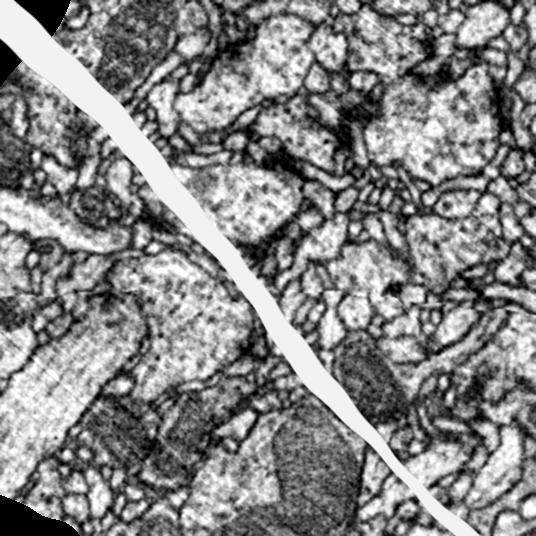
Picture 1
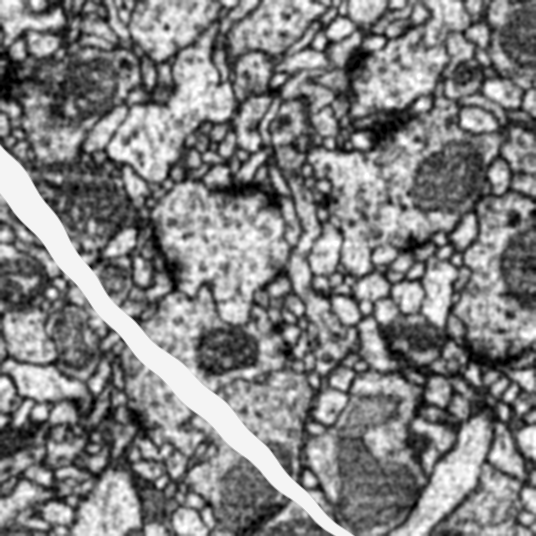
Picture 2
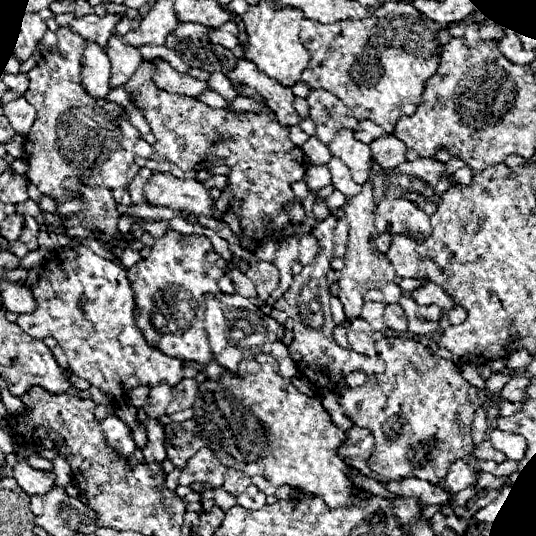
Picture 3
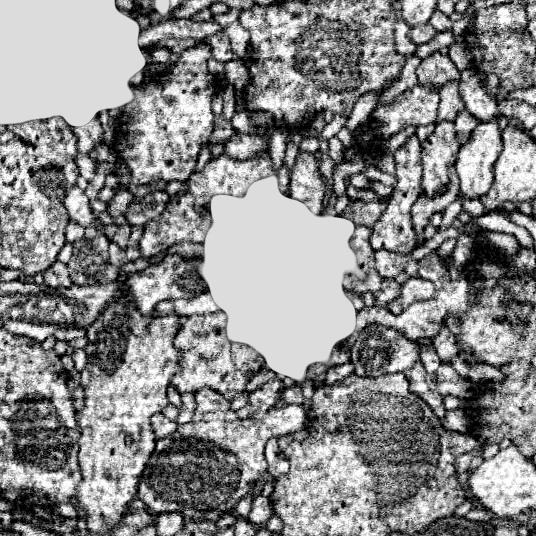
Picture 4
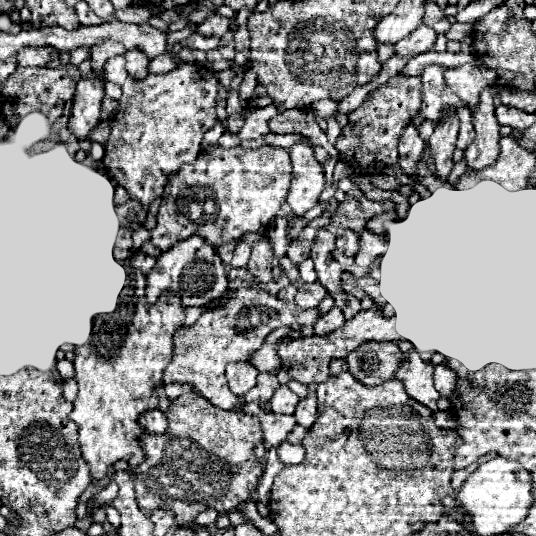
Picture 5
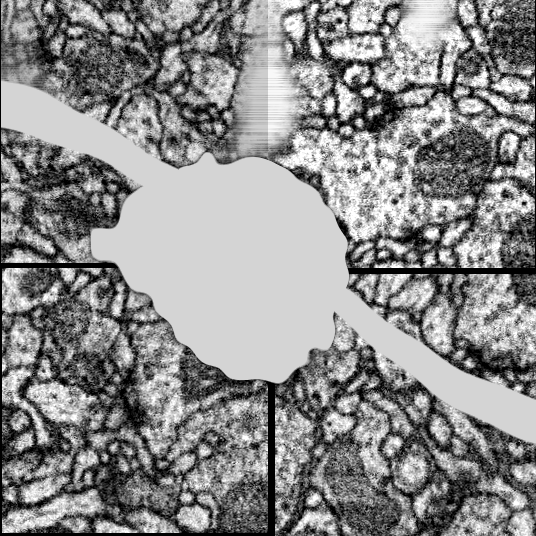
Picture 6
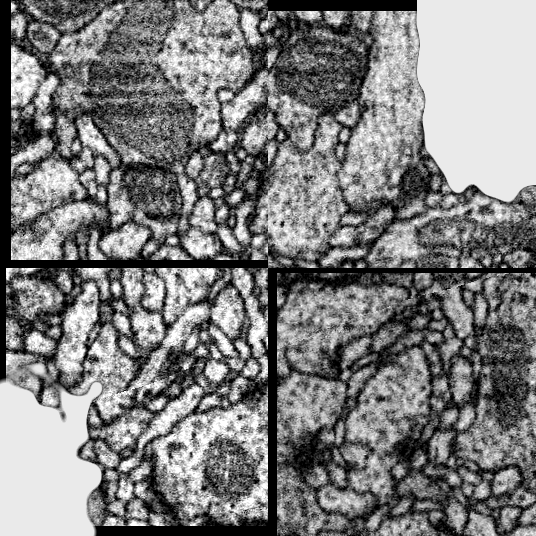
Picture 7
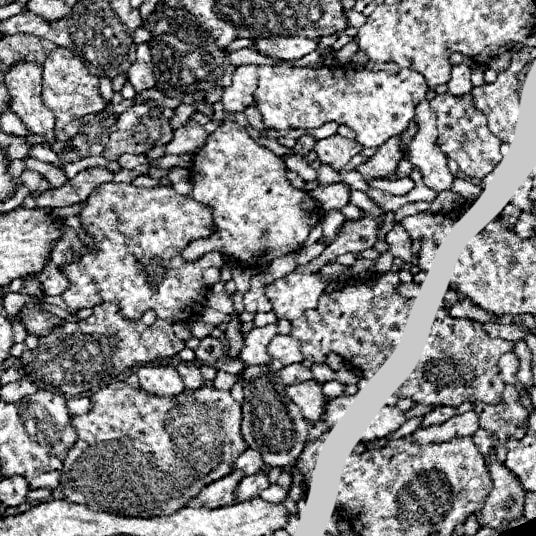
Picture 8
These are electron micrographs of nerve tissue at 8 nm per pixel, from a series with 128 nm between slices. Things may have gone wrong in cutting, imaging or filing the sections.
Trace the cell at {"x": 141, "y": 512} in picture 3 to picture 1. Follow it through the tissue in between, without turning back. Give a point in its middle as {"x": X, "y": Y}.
{"x": 138, "y": 12}

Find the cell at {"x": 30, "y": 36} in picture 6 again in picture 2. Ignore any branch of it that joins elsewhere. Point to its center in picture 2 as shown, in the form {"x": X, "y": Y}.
{"x": 40, "y": 46}

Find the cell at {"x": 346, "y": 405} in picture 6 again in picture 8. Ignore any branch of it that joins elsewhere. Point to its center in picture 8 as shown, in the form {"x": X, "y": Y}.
{"x": 191, "y": 376}

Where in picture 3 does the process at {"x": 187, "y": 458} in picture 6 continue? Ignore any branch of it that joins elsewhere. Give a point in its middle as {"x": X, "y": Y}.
{"x": 356, "y": 451}

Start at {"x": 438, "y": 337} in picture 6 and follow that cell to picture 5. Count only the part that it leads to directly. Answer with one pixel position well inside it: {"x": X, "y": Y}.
{"x": 483, "y": 152}

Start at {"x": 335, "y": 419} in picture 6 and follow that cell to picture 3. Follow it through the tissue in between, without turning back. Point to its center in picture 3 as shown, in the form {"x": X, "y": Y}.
{"x": 422, "y": 411}

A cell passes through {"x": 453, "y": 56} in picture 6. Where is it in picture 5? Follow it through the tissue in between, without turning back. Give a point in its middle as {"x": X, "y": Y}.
{"x": 443, "y": 143}

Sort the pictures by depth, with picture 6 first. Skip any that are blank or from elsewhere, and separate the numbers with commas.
6, 2, 8, 1, 7, 4, 5, 3

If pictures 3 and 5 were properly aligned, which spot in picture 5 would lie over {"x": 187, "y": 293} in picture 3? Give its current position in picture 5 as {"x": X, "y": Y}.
{"x": 214, "y": 203}

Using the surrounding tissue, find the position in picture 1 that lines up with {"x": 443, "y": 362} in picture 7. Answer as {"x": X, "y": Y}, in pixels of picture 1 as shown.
{"x": 172, "y": 101}

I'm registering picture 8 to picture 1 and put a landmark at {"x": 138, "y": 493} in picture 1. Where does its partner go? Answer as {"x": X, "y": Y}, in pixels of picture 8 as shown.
{"x": 29, "y": 373}

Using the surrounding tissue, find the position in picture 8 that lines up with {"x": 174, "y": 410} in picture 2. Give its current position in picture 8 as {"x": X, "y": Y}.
{"x": 96, "y": 261}

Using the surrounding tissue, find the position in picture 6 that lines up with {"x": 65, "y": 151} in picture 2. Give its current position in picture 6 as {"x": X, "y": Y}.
{"x": 47, "y": 169}

